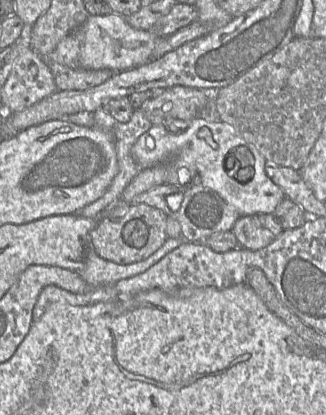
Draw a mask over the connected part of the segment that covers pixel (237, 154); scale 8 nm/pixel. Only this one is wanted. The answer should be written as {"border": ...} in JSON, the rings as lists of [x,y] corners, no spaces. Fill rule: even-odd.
{"border":[[[197,116],[190,122],[176,120],[169,126],[169,129],[163,125],[152,125],[133,144],[131,155],[139,169],[164,165],[167,169],[166,184],[181,185],[185,188],[202,185],[213,190],[228,205],[232,206],[239,216],[273,214],[280,201],[286,197],[283,190],[267,176],[266,160],[257,148],[238,135],[228,124],[221,121],[210,122]],[[239,165],[245,170],[252,171],[252,177],[246,182],[238,181],[243,180],[243,172],[238,170]]]}

